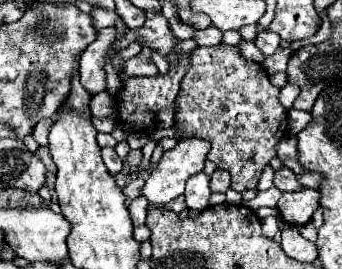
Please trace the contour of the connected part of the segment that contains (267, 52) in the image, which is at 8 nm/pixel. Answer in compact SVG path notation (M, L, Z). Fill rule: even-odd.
M264 31L254 39L254 43L262 51L264 57L270 57L280 47L280 37L276 37L276 33L272 33L272 31Z

